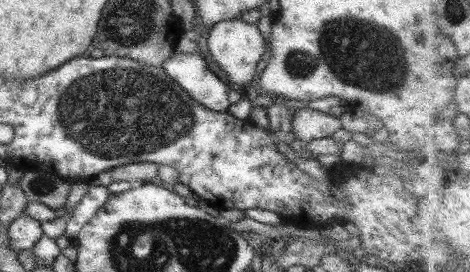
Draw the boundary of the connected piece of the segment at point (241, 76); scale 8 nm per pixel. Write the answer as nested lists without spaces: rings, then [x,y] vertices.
[[[235,18],[211,26],[207,38],[207,49],[213,62],[227,76],[231,87],[239,88],[241,85],[251,84],[251,80],[256,74],[257,60],[261,58],[261,54],[265,51],[265,44],[259,30],[257,30],[257,26],[249,25]]]

